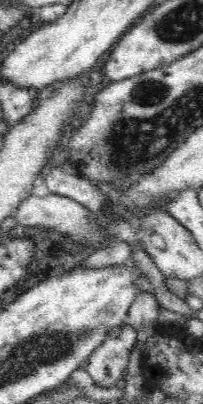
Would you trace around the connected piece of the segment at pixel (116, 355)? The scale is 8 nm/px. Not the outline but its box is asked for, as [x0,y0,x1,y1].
[86,322,137,388]

